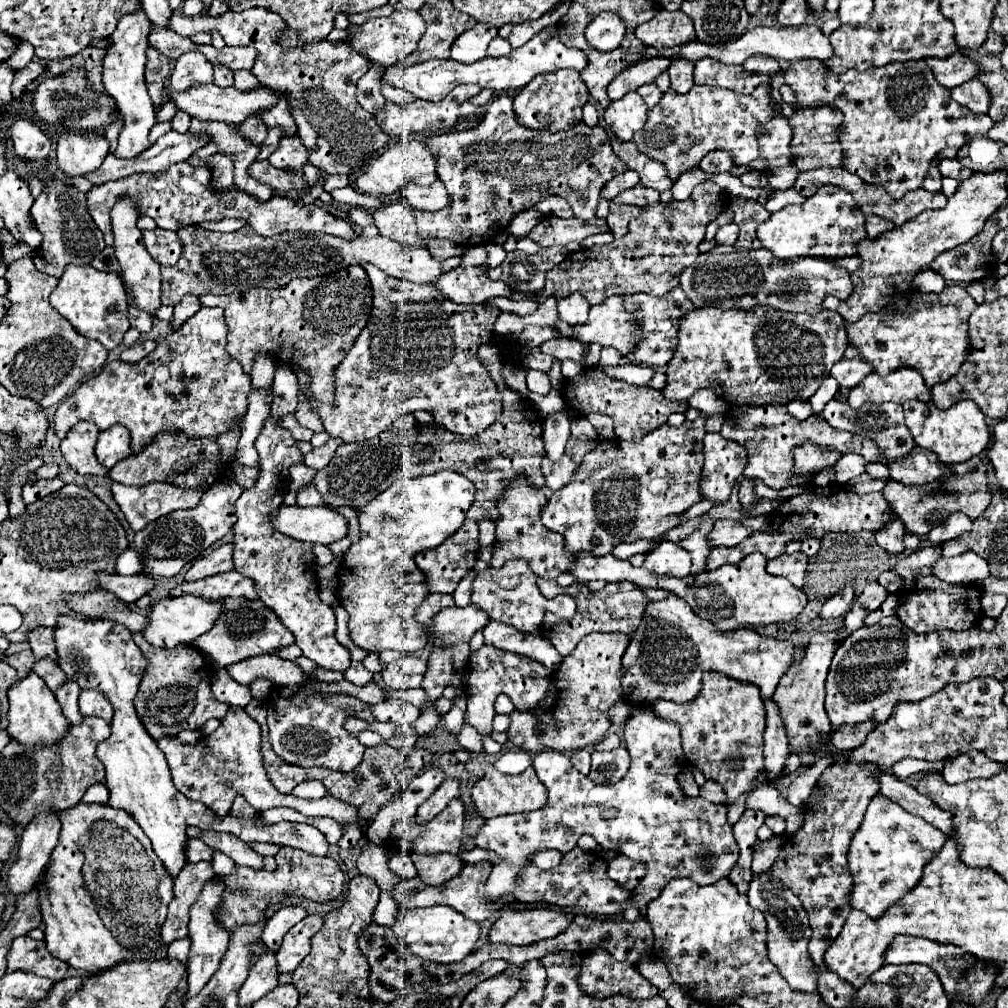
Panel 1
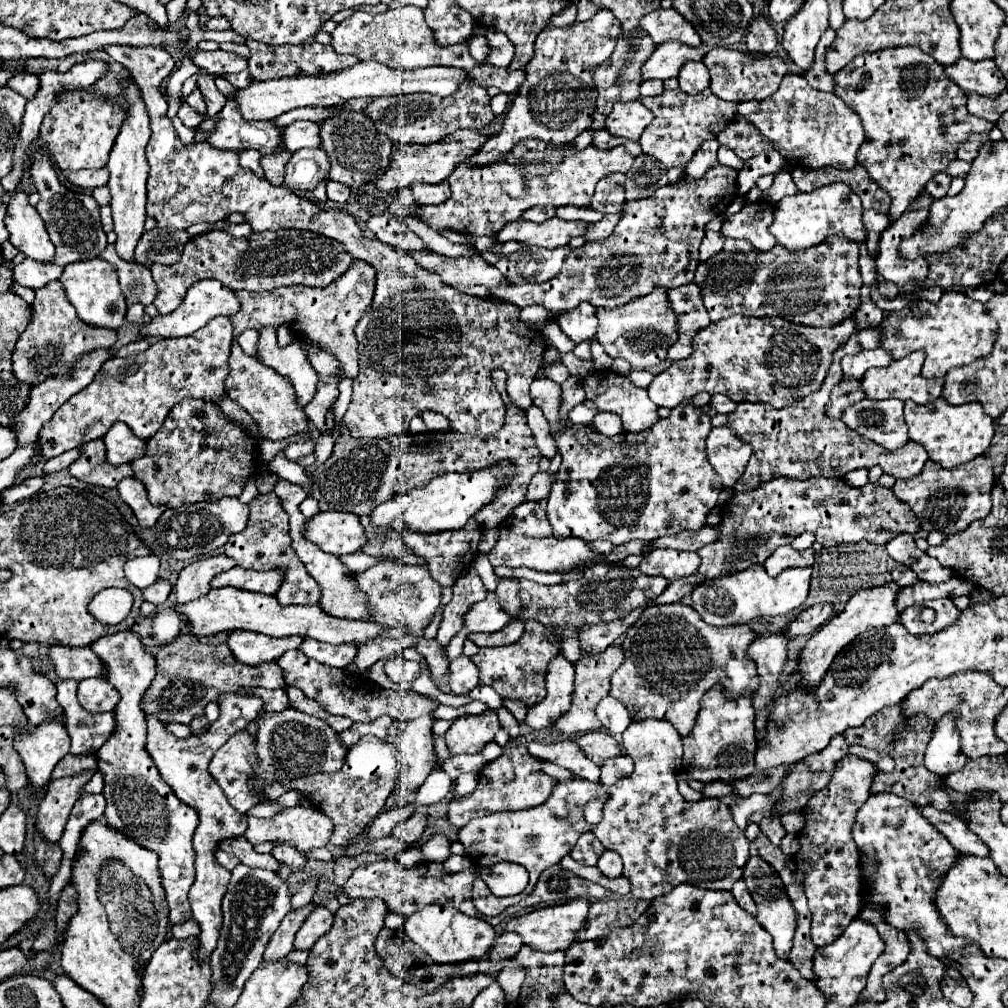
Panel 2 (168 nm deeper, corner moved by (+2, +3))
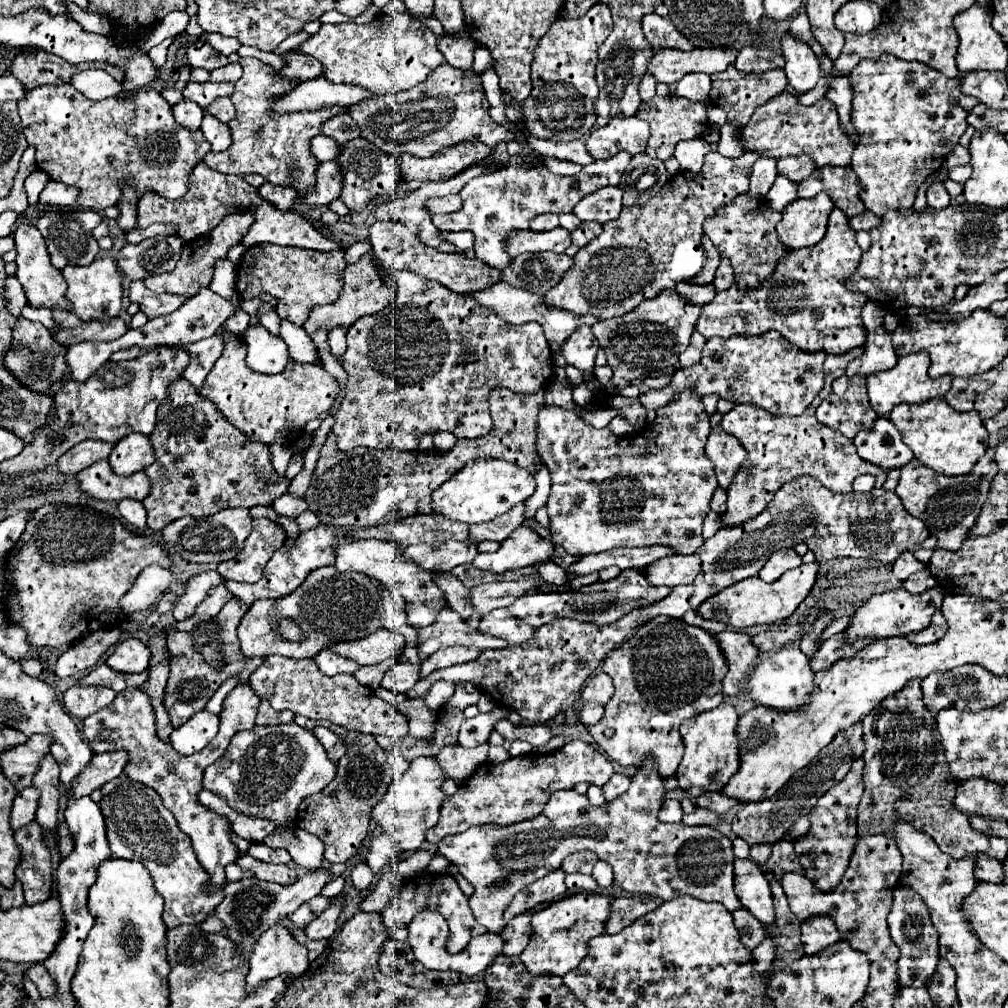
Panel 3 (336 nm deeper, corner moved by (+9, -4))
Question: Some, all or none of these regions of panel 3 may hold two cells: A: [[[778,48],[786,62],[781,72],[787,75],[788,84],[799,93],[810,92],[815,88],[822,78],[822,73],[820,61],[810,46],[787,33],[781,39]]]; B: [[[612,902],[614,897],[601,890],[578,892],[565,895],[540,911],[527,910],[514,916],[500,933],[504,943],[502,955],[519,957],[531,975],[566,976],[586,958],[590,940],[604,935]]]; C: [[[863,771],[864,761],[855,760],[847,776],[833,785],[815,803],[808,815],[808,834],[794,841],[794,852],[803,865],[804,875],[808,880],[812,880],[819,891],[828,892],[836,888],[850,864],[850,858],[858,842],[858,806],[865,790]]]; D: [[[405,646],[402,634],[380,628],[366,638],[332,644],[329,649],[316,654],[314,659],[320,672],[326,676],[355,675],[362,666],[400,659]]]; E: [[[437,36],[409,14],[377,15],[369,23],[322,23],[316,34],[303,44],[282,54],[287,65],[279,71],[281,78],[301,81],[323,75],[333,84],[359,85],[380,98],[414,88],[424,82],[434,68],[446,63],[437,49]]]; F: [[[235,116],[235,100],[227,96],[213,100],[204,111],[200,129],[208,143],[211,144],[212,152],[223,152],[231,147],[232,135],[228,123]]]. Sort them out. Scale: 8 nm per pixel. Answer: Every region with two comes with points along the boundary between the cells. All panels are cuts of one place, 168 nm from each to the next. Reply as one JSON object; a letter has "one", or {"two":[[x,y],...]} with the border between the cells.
{"A":"one","B":{"two":[[534,911],[530,919],[530,937],[518,956]]},"C":"one","D":{"two":[[328,649],[354,659],[360,666]]},"E":{"two":[[292,51],[310,55],[314,58],[320,64],[322,74]]},"F":{"two":[[205,111],[216,117],[227,124]]}}

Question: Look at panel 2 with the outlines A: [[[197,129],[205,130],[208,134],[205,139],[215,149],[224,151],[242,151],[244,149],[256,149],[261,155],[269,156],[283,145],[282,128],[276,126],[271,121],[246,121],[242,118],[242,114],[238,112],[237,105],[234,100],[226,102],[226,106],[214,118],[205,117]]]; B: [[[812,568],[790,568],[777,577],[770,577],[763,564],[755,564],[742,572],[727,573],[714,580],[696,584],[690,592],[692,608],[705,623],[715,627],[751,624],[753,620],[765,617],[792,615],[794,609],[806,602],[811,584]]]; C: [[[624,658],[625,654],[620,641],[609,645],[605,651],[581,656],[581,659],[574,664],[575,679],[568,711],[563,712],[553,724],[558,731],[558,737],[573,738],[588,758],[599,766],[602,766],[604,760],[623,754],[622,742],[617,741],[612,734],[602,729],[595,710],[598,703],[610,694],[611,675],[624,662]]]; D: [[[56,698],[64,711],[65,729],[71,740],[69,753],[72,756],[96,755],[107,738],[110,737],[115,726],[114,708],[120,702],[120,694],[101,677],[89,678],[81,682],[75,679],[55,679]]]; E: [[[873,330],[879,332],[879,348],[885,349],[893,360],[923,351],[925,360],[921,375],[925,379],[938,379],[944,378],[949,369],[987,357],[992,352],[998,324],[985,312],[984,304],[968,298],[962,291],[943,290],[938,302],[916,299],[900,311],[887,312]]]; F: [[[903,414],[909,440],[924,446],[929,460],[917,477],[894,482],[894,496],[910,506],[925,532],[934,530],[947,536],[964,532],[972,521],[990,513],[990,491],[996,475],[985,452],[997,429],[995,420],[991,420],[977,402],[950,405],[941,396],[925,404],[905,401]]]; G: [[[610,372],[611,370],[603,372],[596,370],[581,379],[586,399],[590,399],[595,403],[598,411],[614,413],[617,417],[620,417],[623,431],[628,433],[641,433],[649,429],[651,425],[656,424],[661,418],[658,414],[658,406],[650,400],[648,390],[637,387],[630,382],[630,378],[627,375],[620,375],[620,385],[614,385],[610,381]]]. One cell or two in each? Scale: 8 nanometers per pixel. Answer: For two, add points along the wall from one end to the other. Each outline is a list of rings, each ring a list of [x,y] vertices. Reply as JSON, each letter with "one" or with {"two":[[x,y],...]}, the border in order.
{"A":"one","B":"one","C":{"two":[[601,729],[589,731],[573,738]]},"D":{"two":[[79,682],[76,688],[76,697],[83,708],[90,712],[112,711]]},"E":"one","F":{"two":[[984,454],[975,456],[971,460],[951,468],[945,468],[939,463],[929,460]]},"G":"one"}

